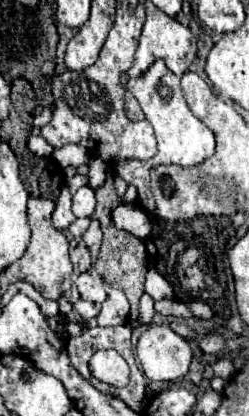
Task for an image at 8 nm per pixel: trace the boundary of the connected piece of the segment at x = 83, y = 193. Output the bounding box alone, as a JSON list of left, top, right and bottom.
[72,188,96,218]

